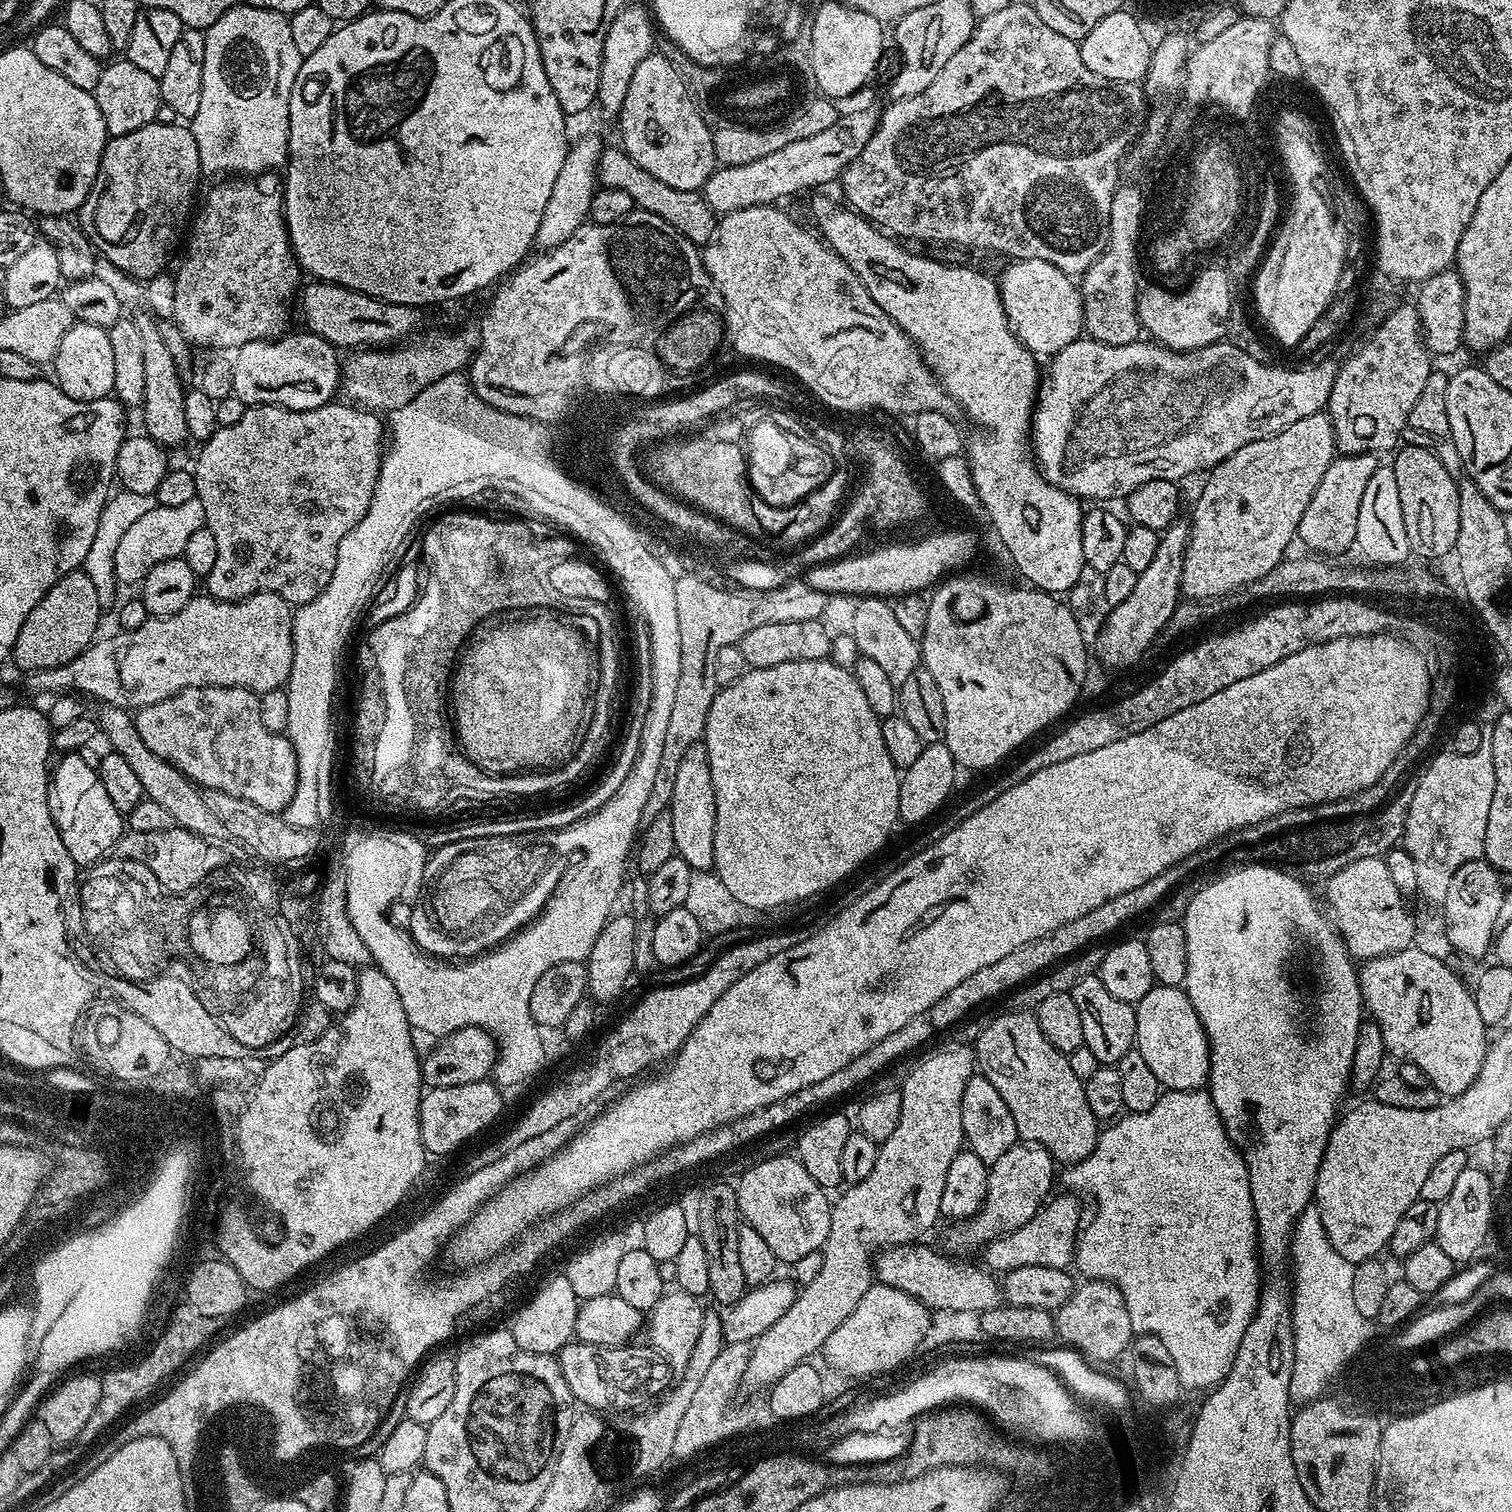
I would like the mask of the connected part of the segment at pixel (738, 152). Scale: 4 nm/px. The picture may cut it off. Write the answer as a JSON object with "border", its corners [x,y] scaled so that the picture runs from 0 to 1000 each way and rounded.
{"border":[[[542,65],[533,67],[527,74],[522,75],[517,82],[511,82],[509,85],[497,85],[495,82],[473,83],[471,85],[471,93],[474,109],[480,111],[493,110],[493,107],[507,104],[509,102],[517,99],[517,97],[522,97],[522,94],[528,94],[530,91],[538,91],[538,89],[549,86],[549,83],[552,83],[554,79],[554,69],[550,65]]]}

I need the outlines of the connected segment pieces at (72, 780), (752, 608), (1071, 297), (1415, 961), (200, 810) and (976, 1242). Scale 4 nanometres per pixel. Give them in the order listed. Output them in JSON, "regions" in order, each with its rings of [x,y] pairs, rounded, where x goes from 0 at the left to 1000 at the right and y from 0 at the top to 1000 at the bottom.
{"regions":[[[[42,499],[39,502],[32,517],[33,538],[48,569],[51,573],[61,571],[76,562],[78,554],[83,550],[83,542],[70,526],[65,510],[55,499]]],[[[453,380],[448,383],[446,396],[448,403],[448,417],[451,424],[451,443],[446,461],[443,478],[440,482],[440,491],[438,493],[438,501],[433,515],[433,521],[427,533],[425,533],[424,546],[433,544],[433,541],[440,539],[446,524],[446,514],[456,493],[466,489],[467,475],[470,472],[470,464],[472,464],[474,454],[472,451],[472,433],[478,427],[489,426],[490,422],[499,414],[507,414],[509,411],[529,411],[542,410],[548,393],[537,390],[532,385],[521,385],[516,389],[499,390],[487,388],[476,389],[463,381]]],[[[673,172],[667,174],[667,177],[662,183],[660,183],[661,199],[664,200],[664,206],[667,209],[667,214],[669,215],[669,219],[683,234],[686,236],[695,237],[705,229],[708,229],[712,225],[715,224],[717,218],[717,202],[715,191],[712,186],[706,183],[700,176],[688,172]]],[[[938,626],[933,627],[929,627],[927,630],[920,630],[916,632],[910,632],[908,635],[903,635],[899,638],[898,642],[899,644],[899,657],[902,661],[902,665],[904,671],[910,676],[913,680],[914,687],[915,687],[916,694],[919,696],[921,696],[923,698],[927,698],[927,702],[933,702],[937,704],[940,708],[944,712],[944,716],[952,723],[953,726],[960,726],[967,724],[975,715],[978,713],[980,705],[981,704],[981,698],[984,696],[984,692],[985,690],[985,686],[981,686],[983,683],[983,678],[980,676],[980,673],[978,671],[978,665],[976,665],[976,659],[971,653],[949,632],[947,630],[941,630]]],[[[67,465],[66,472],[62,474],[65,483],[72,489],[73,497],[81,499],[83,504],[91,514],[91,517],[94,517],[94,522],[97,528],[104,530],[110,538],[112,538],[114,546],[117,548],[126,549],[138,555],[144,555],[144,552],[147,552],[149,546],[146,542],[140,536],[139,533],[136,532],[133,526],[133,522],[127,518],[121,511],[119,511],[112,503],[108,503],[102,499],[91,485],[89,474],[84,468],[77,468],[75,466]]],[[[673,755],[665,761],[665,763],[663,763],[663,766],[654,772],[652,792],[649,798],[640,807],[629,810],[626,827],[630,829],[647,829],[655,820],[679,811],[679,808],[681,808],[681,806],[684,806],[684,803],[690,798],[696,788],[696,772],[697,768],[695,763],[687,757]]]]}

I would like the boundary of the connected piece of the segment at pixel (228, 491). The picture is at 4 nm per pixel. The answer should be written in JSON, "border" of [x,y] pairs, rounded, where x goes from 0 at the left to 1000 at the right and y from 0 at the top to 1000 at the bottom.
{"border":[[[220,266],[214,267],[208,271],[192,271],[186,270],[185,267],[171,267],[164,269],[160,276],[156,281],[145,282],[139,290],[132,294],[132,300],[130,302],[130,330],[134,332],[134,337],[136,337],[135,346],[142,353],[144,361],[144,370],[142,371],[142,377],[136,382],[137,394],[141,397],[161,397],[171,392],[184,393],[188,397],[194,401],[204,399],[216,390],[218,382],[221,380],[221,374],[224,372],[224,361],[229,353],[242,340],[246,331],[246,327],[250,319],[251,306],[253,304],[253,294],[255,291],[255,280],[251,278],[249,273],[233,269],[230,266]]]}

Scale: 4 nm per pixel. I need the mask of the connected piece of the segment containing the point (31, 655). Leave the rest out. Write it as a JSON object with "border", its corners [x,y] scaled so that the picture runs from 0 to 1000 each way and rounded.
{"border":[[[54,377],[44,378],[20,403],[17,411],[15,411],[15,417],[8,428],[7,436],[11,437],[17,445],[33,443],[47,438],[58,431],[60,426],[64,423],[63,417],[66,415],[66,405],[67,401],[65,398],[65,390],[62,390],[62,385]]]}

